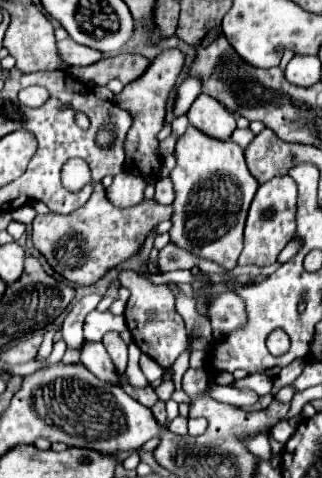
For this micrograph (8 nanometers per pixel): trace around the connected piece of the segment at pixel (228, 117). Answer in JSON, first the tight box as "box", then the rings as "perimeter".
{"box":[187,94,235,138],"perimeter":[[[199,94],[187,112],[189,122],[213,138],[231,138],[235,130],[235,116],[215,98]]]}

